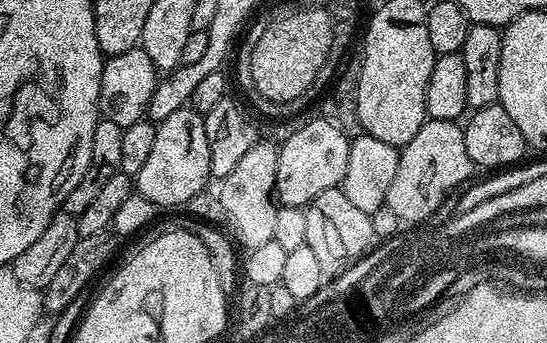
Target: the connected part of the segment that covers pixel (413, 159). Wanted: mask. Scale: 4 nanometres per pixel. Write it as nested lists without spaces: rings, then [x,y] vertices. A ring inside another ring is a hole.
[[[428,119],[421,129],[417,129],[413,141],[409,141],[399,152],[397,174],[389,185],[385,206],[397,213],[400,224],[423,223],[446,201],[447,194],[454,187],[462,188],[468,182],[466,179],[471,171],[473,164],[465,150],[462,126],[454,119]]]

